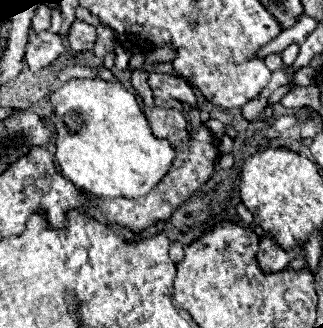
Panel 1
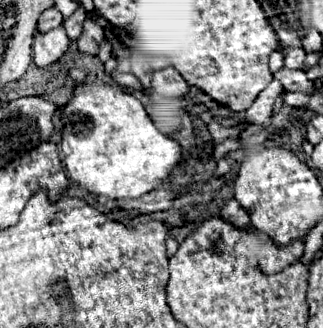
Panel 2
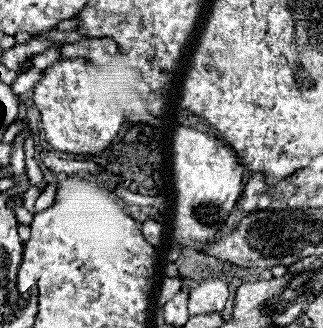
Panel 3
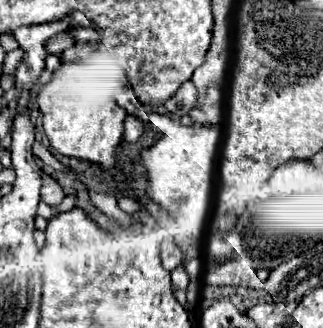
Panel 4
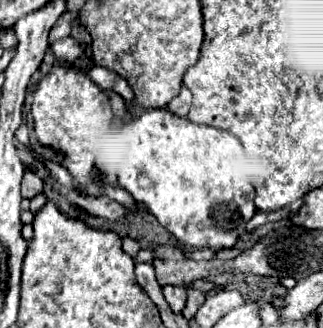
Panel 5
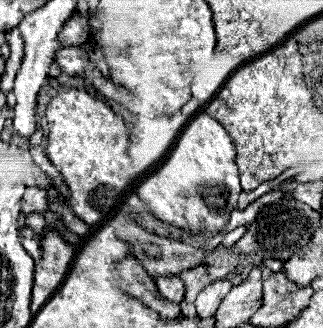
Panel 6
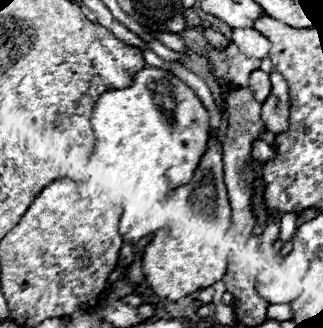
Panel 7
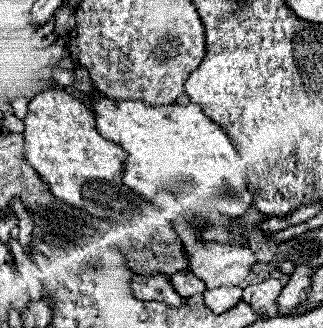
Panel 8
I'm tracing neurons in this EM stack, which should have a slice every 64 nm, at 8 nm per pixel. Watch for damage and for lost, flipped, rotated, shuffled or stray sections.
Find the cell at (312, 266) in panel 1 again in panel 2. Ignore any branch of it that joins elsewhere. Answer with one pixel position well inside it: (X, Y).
(313, 241)

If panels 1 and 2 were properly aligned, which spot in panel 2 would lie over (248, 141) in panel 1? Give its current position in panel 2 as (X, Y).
(249, 146)

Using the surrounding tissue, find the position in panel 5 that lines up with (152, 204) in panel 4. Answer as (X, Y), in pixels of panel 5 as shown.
(123, 187)

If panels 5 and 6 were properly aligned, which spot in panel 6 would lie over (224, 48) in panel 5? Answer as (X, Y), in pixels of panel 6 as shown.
(234, 54)

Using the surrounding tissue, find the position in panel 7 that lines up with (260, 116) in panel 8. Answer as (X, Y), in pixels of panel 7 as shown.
(59, 93)

